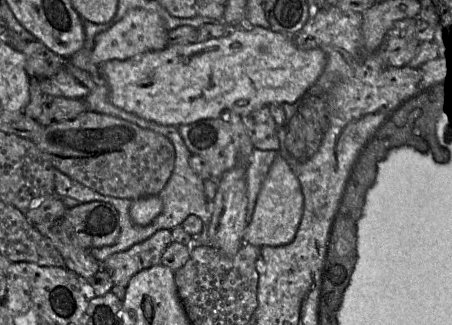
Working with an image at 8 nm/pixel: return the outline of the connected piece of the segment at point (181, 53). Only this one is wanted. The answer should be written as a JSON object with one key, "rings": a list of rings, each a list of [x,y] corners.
{"rings":[[[245,22],[219,38],[170,45],[126,60],[111,60],[99,65],[99,70],[108,85],[113,105],[146,120],[179,127],[217,118],[224,111],[244,117],[271,104],[294,104],[319,79],[326,63],[327,56],[323,50],[299,48],[287,34]]]}

